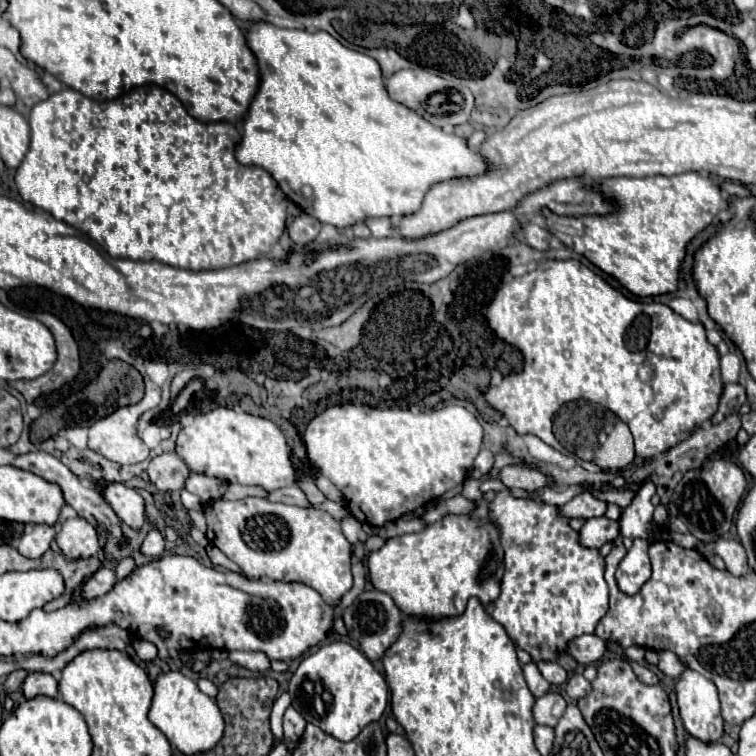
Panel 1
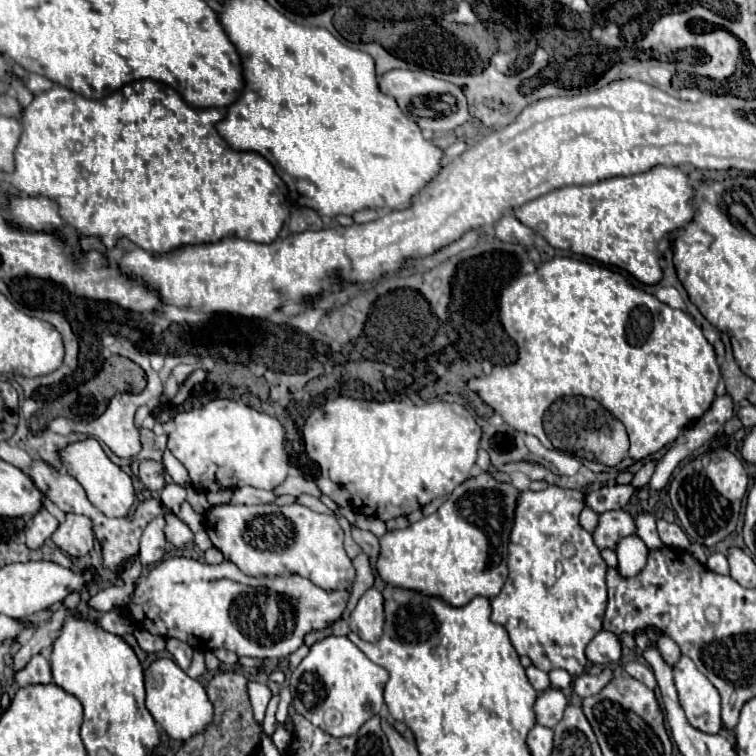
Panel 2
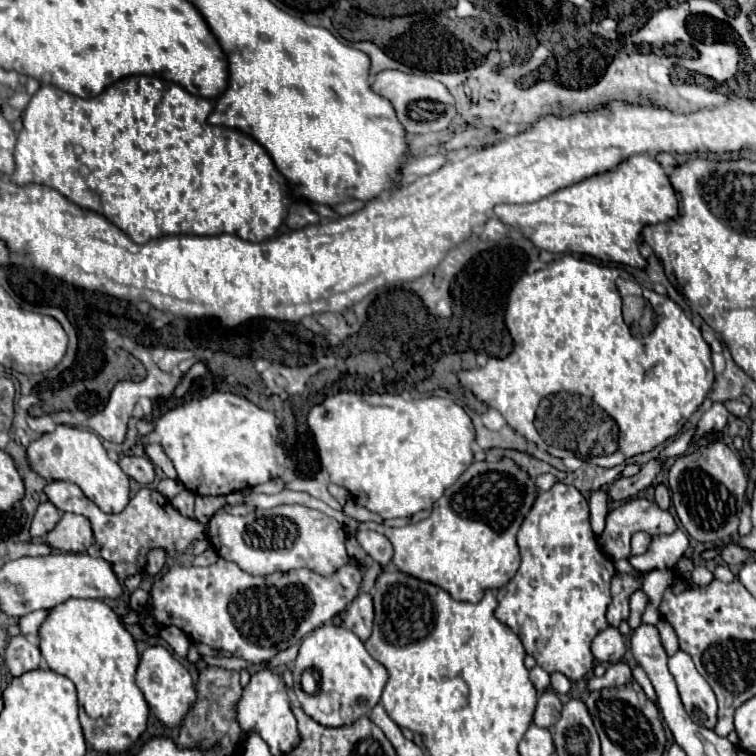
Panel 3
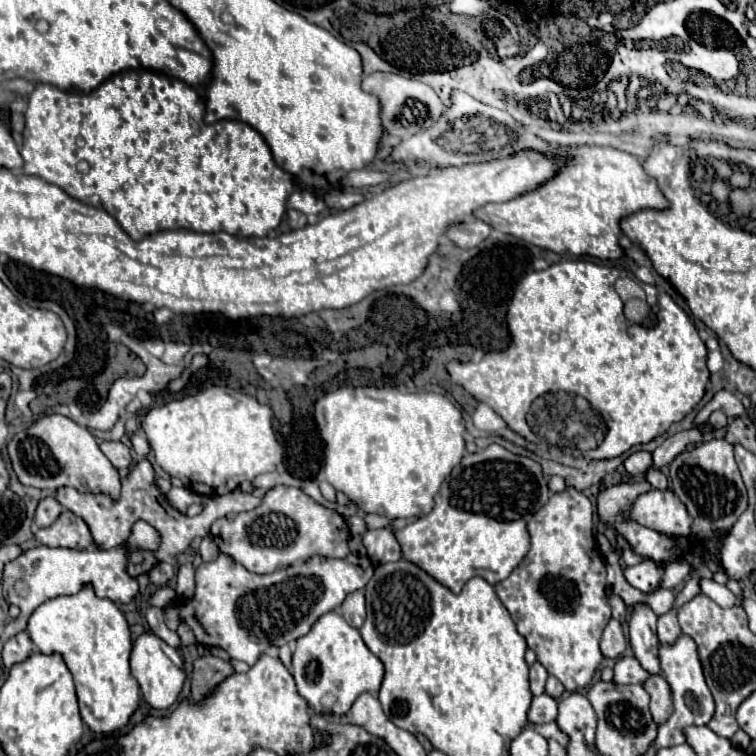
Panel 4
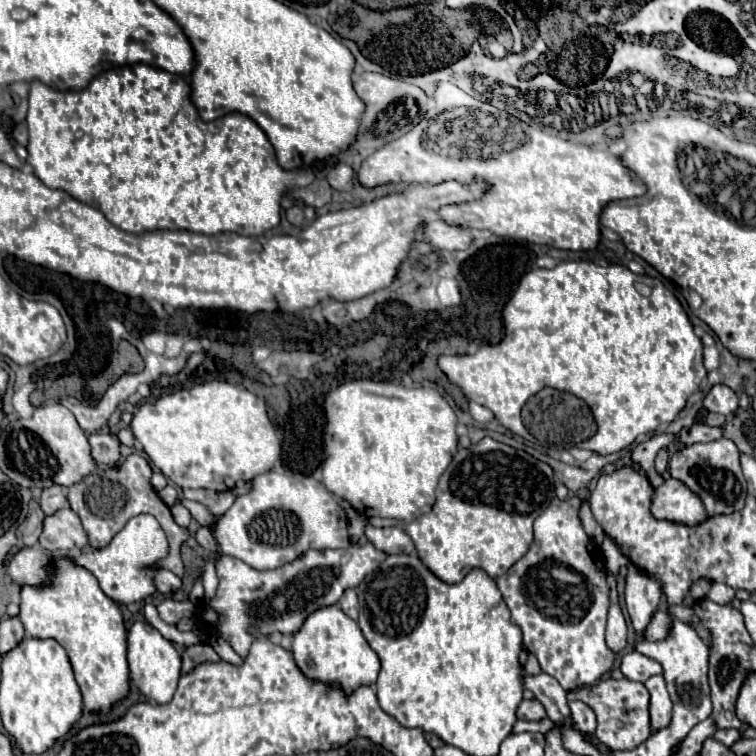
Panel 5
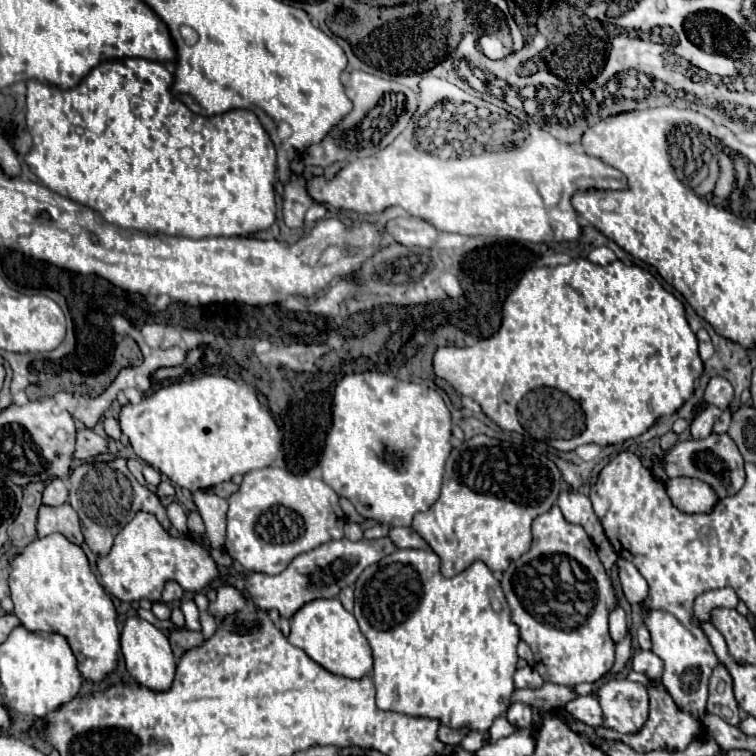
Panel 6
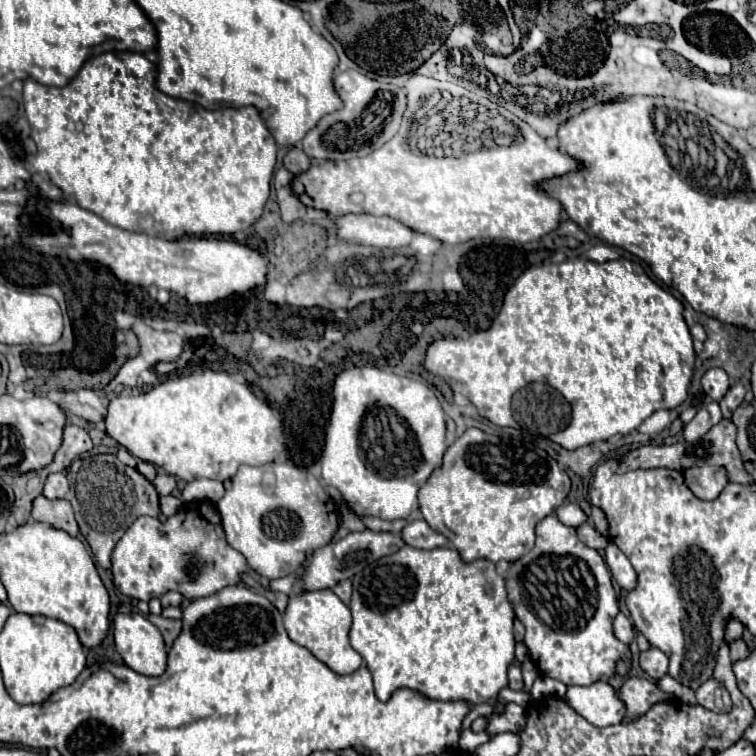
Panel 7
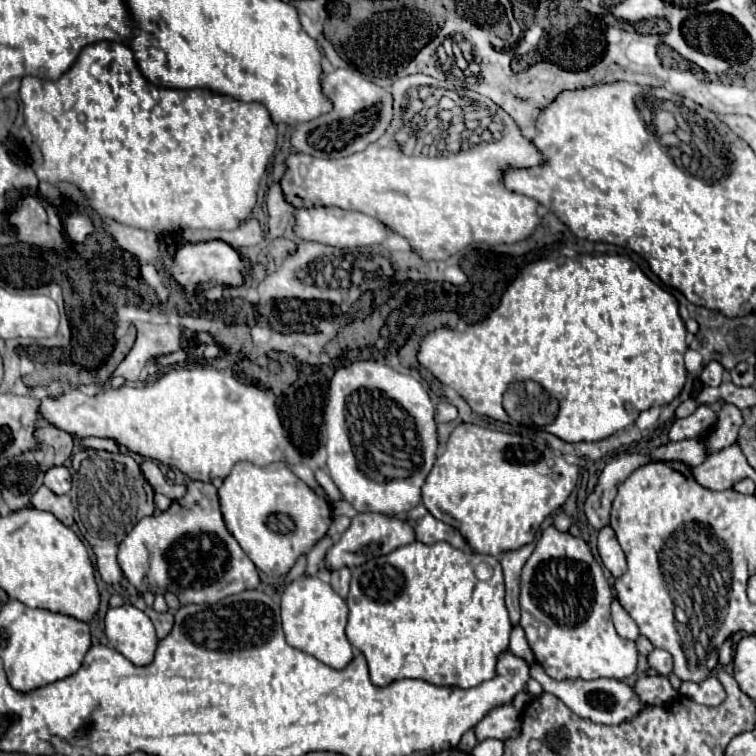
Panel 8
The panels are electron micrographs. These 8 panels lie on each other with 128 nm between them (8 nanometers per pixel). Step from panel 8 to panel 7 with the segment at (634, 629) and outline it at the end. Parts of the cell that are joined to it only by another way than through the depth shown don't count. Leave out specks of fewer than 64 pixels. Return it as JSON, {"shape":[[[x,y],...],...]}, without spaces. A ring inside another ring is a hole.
{"shape":[[[620,612],[614,620],[614,636],[624,642],[624,644],[630,644],[630,640],[634,638],[634,630],[632,630],[632,622]]]}

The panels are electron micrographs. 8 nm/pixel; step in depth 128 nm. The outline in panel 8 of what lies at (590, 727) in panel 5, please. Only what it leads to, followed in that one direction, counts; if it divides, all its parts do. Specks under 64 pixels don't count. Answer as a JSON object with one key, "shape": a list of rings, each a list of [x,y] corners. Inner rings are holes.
{"shape":[[[538,662],[530,664],[530,678],[538,680],[542,684],[542,688],[550,694],[554,694],[556,698],[560,698],[574,714],[588,718],[592,722],[598,724],[622,724],[632,720],[642,708],[644,704],[640,704],[640,700],[636,698],[634,690],[630,684],[622,682],[622,680],[614,680],[614,678],[598,678],[598,680],[552,680],[542,666],[538,666]]]}

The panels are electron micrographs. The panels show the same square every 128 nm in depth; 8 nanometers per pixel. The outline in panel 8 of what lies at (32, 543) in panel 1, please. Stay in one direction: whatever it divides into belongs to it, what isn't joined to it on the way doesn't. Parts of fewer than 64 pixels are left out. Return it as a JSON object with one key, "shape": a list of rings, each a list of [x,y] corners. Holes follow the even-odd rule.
{"shape":[[[66,466],[50,468],[44,476],[44,486],[50,488],[54,494],[68,494],[70,492],[70,472]]]}

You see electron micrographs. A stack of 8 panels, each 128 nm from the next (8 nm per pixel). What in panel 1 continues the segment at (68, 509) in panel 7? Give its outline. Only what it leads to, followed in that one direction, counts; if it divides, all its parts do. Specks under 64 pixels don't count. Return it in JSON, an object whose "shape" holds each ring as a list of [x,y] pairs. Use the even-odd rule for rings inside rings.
{"shape":[[[84,518],[66,520],[56,534],[56,542],[62,550],[62,554],[70,560],[78,558],[90,558],[96,556],[102,548],[98,544],[98,534],[92,524],[88,524]]]}

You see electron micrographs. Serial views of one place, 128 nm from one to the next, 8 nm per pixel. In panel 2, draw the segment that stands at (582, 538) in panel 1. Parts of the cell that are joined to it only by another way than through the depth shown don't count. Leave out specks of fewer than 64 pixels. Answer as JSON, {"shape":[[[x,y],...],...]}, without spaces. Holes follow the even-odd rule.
{"shape":[[[612,510],[612,512],[604,512],[600,514],[600,520],[596,524],[596,530],[592,532],[594,536],[594,544],[604,550],[604,548],[616,548],[616,542],[624,536],[634,534],[636,526],[634,520],[628,512],[624,510]]]}

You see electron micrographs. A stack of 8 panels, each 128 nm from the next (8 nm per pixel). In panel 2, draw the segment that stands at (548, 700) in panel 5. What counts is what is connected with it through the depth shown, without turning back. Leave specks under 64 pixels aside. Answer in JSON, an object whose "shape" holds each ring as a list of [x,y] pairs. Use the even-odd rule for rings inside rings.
{"shape":[[[552,670],[552,672],[550,672],[550,682],[552,682],[552,686],[554,686],[554,688],[564,690],[564,688],[568,688],[568,686],[570,686],[572,676],[570,676],[566,670]]]}

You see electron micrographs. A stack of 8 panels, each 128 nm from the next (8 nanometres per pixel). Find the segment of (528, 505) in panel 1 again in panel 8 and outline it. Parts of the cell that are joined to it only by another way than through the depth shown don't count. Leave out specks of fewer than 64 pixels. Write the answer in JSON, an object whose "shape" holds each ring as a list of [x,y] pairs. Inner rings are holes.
{"shape":[[[550,524],[536,542],[532,556],[526,560],[520,576],[520,626],[526,632],[526,640],[534,652],[536,662],[554,680],[596,680],[596,678],[616,678],[624,680],[636,672],[638,650],[636,644],[624,640],[616,634],[610,604],[612,590],[604,576],[602,566],[596,562],[590,546],[582,538],[574,538],[570,532],[560,532]]]}

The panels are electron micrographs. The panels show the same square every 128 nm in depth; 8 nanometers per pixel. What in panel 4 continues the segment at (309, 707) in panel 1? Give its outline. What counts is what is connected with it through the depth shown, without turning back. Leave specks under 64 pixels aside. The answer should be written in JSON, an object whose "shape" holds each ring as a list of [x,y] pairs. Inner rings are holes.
{"shape":[[[328,612],[324,614],[312,630],[296,640],[296,652],[292,654],[292,676],[296,680],[298,694],[306,698],[308,706],[316,714],[324,716],[344,716],[348,714],[350,706],[356,702],[356,698],[364,692],[376,694],[380,690],[382,678],[384,678],[384,666],[382,662],[366,648],[362,642],[362,636],[356,628],[348,626],[346,620],[336,614]],[[316,662],[316,680],[308,680],[308,666]]]}

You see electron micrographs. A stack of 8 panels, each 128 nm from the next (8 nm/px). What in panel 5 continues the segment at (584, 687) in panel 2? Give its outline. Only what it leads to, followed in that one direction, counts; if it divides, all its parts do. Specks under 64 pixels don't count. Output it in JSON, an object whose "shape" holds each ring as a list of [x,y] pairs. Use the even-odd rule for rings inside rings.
{"shape":[[[636,650],[630,654],[624,654],[620,670],[628,680],[634,680],[634,682],[646,682],[650,676],[662,674],[662,666],[656,660],[644,656]]]}

